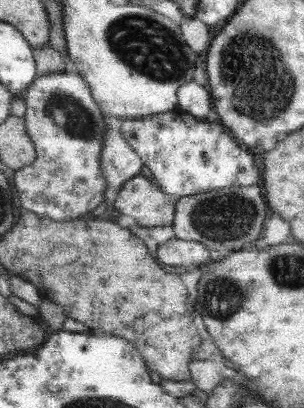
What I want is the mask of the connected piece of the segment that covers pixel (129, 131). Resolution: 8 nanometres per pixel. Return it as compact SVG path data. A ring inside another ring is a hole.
M174 108L136 120L124 119L119 131L122 139L168 196L179 198L232 185L250 186L258 182L258 168L252 156L242 152L230 135L222 132L222 126L208 122L208 117L196 118Z

